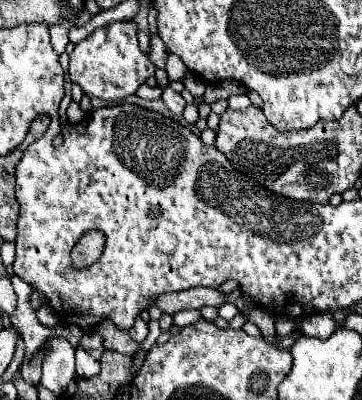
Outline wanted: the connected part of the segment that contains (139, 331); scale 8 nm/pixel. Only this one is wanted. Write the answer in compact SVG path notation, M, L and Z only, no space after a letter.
M135 319L135 325L133 325L133 331L129 331L131 339L141 343L147 335L149 335L149 329L147 329L147 323L143 319Z

